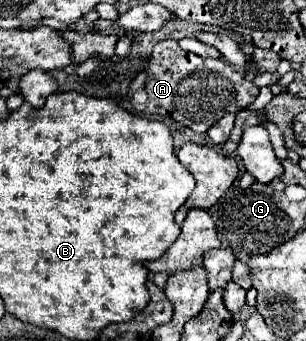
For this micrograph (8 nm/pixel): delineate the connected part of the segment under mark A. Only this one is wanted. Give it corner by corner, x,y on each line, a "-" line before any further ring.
169,38
157,42
151,52
151,64
131,82
133,108
147,116
169,116
175,122
205,134
227,112
237,112
255,102
259,88
243,78
243,72
233,70
225,60
201,58
179,48
179,42

